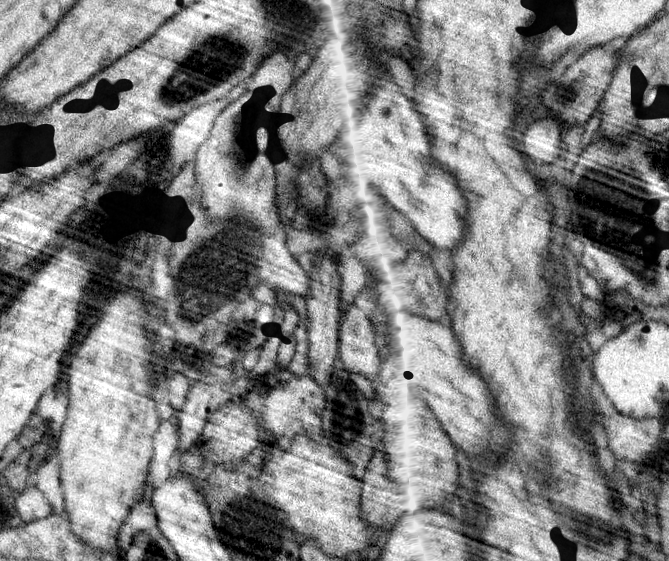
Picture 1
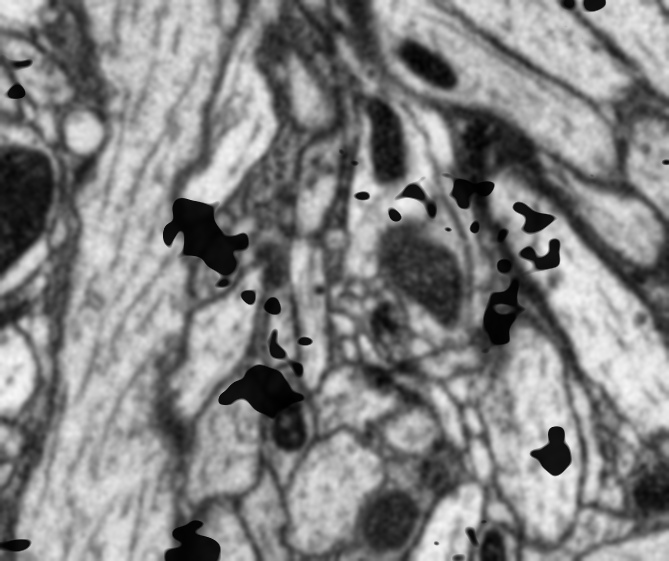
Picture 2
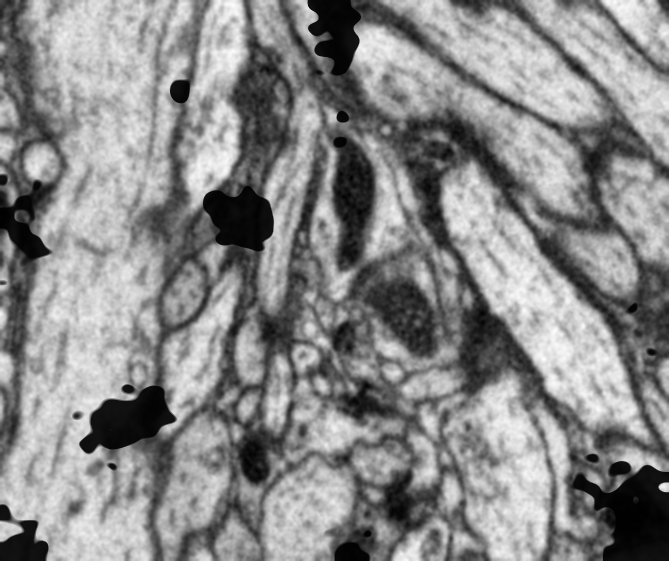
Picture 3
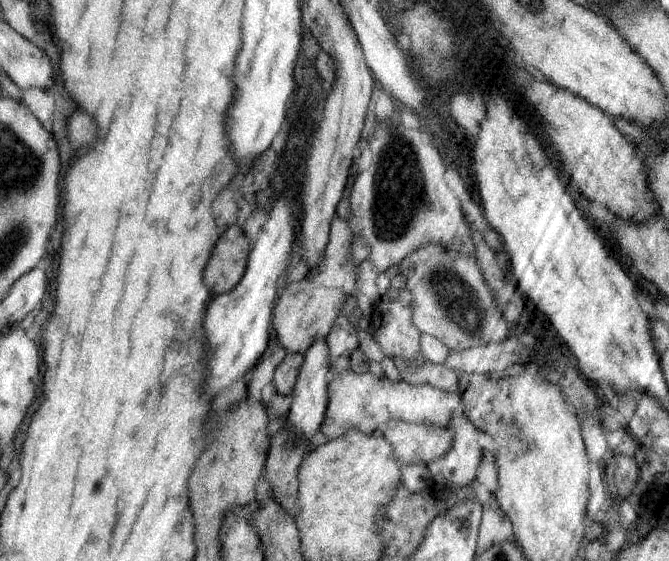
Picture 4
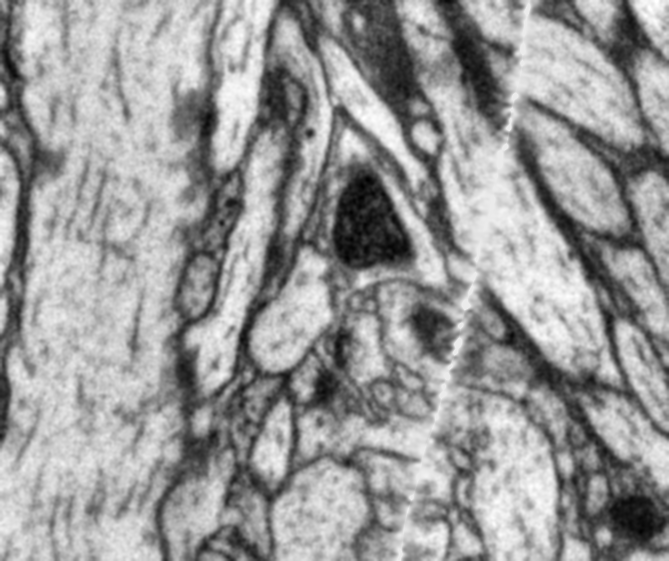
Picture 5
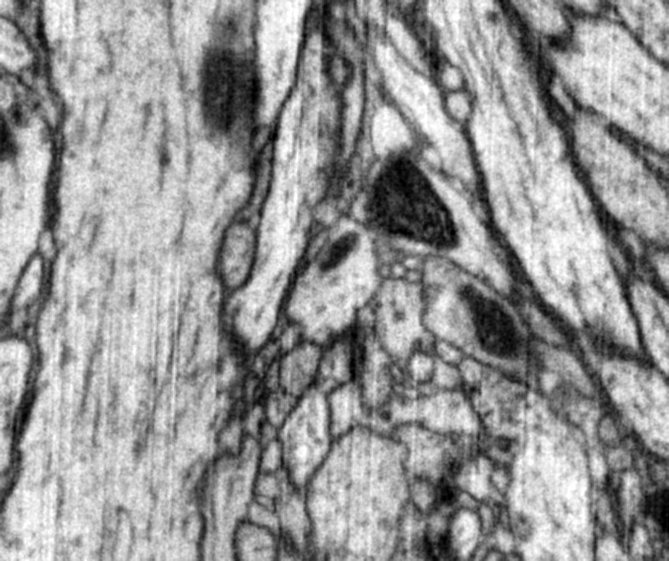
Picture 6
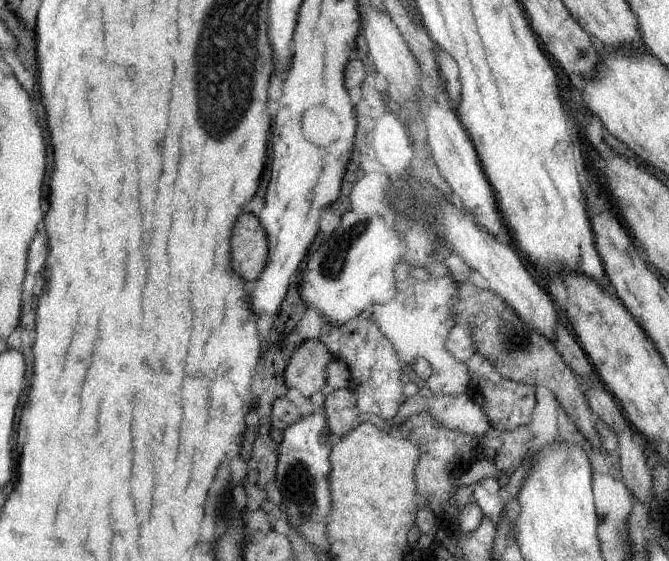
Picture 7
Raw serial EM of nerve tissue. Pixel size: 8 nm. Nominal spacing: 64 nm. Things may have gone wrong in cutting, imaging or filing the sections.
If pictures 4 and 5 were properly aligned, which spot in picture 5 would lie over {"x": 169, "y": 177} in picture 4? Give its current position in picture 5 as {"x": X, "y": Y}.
{"x": 134, "y": 206}

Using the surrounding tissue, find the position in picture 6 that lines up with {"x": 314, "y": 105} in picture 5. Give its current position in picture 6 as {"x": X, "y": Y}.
{"x": 350, "y": 77}

